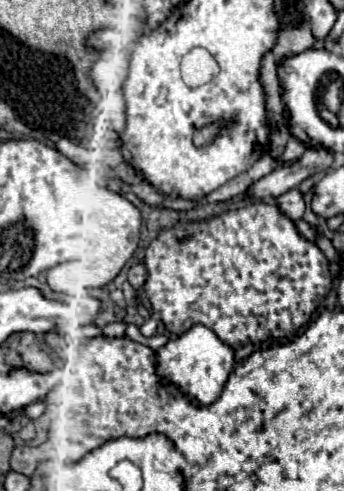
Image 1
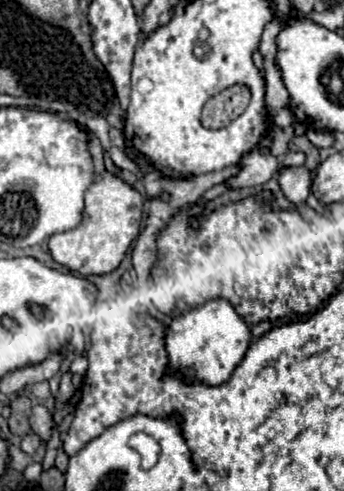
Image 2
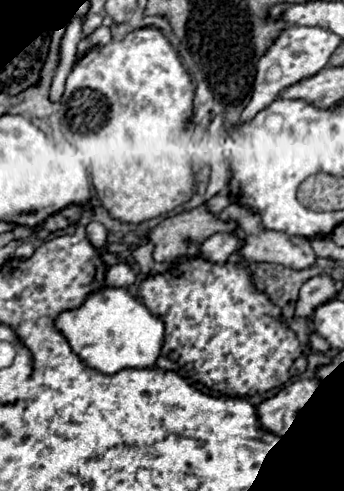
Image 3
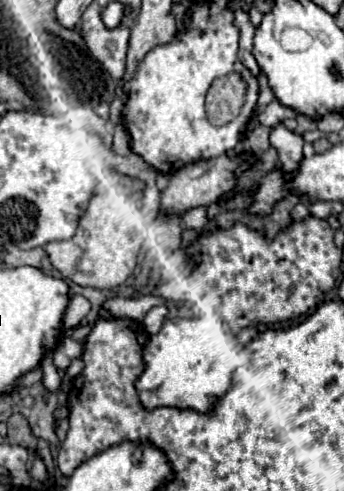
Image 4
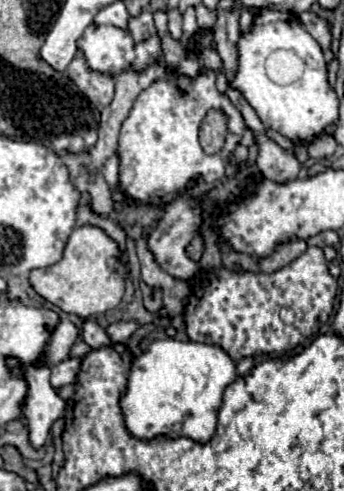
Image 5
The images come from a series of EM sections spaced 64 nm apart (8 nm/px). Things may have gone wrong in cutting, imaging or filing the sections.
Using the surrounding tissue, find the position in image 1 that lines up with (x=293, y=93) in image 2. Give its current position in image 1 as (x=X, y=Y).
(x=287, y=112)

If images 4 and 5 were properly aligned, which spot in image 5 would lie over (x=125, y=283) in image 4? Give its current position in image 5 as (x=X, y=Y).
(x=116, y=305)

